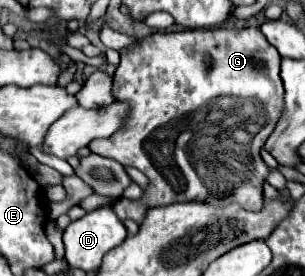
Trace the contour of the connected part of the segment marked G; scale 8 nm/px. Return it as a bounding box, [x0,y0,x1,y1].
[90,27,284,225]

